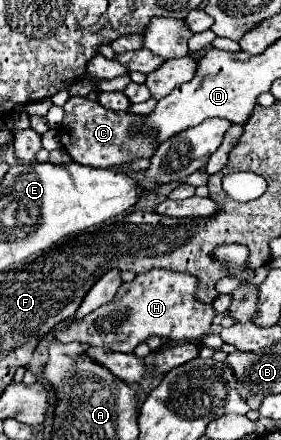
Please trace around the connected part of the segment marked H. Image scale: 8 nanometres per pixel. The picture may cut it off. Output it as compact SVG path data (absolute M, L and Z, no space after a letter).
M152 269L148 273L136 275L134 281L124 283L108 305L102 305L98 311L92 311L86 317L74 323L70 321L62 329L56 329L54 337L60 343L78 341L84 345L108 347L120 353L132 353L134 347L146 341L150 335L174 341L198 341L204 335L208 335L216 313L212 305L194 299L196 287L198 287L196 277L188 273Z

